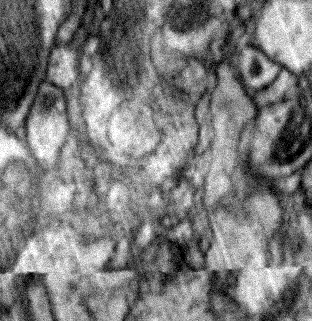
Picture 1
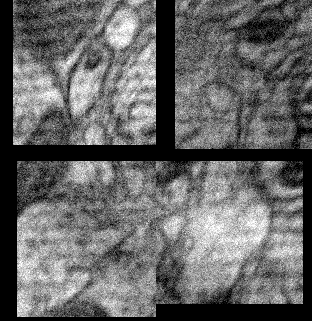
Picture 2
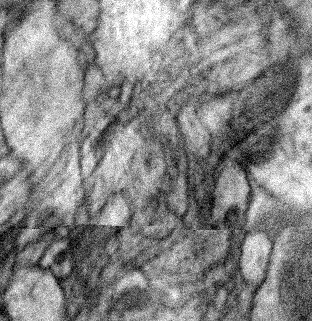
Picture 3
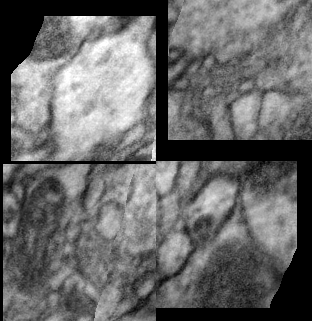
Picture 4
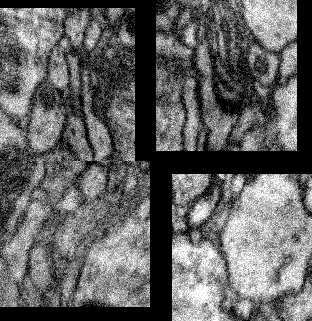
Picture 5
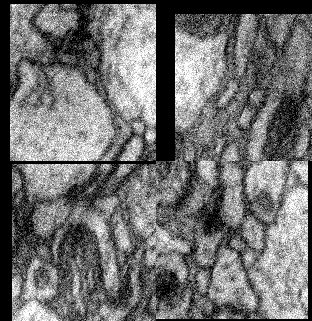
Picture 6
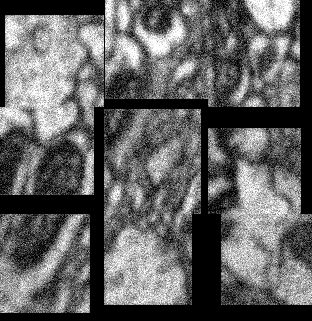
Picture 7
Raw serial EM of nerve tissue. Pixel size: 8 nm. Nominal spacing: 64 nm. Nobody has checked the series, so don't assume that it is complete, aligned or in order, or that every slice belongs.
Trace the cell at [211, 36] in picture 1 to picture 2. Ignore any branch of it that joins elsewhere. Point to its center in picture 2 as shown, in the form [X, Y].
[268, 33]

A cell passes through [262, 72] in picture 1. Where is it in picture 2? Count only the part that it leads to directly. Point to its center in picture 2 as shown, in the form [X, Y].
[311, 100]

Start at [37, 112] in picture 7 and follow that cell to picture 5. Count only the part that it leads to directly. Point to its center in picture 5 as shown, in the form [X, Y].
[49, 113]

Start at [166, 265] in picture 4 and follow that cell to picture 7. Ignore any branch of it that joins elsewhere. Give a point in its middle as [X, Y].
[86, 91]

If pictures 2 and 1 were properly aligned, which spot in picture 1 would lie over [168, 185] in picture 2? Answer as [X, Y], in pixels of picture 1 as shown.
[173, 194]

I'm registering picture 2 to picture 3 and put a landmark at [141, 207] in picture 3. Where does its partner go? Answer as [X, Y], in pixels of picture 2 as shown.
[186, 99]

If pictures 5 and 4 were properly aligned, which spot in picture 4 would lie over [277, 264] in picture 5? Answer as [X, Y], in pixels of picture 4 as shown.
[103, 66]

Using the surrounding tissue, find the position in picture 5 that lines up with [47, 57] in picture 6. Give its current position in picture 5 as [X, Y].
[271, 303]

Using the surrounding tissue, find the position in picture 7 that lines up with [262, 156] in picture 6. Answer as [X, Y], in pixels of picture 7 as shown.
[84, 156]

